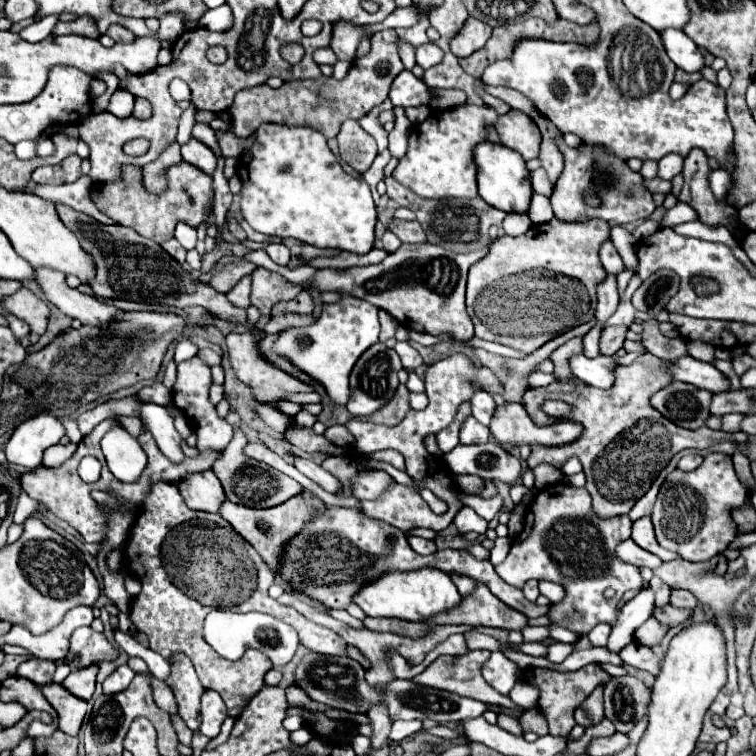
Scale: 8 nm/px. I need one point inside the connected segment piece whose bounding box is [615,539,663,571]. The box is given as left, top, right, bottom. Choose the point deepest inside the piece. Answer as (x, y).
(628, 551)

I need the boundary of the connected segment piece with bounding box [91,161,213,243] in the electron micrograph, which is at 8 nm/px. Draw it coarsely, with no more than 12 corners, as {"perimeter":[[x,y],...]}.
{"perimeter":[[181,161],[161,195],[143,189],[141,169],[93,183],[101,213],[163,243],[175,225],[197,227],[213,181]]}

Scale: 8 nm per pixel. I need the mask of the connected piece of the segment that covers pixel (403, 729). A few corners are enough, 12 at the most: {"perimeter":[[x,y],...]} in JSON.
{"perimeter":[[393,721],[391,741],[421,731],[421,721]]}

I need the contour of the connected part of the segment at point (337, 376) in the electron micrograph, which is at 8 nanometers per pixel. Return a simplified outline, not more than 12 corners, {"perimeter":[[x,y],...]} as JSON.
{"perimeter":[[343,293],[273,351],[349,401],[349,373],[379,337],[369,301]]}

